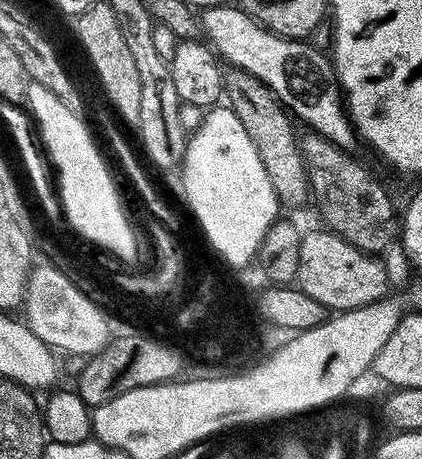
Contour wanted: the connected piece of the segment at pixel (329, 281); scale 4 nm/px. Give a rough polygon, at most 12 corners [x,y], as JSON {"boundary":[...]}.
{"boundary":[[334,232],[302,234],[295,280],[336,312],[388,296],[382,260]]}

